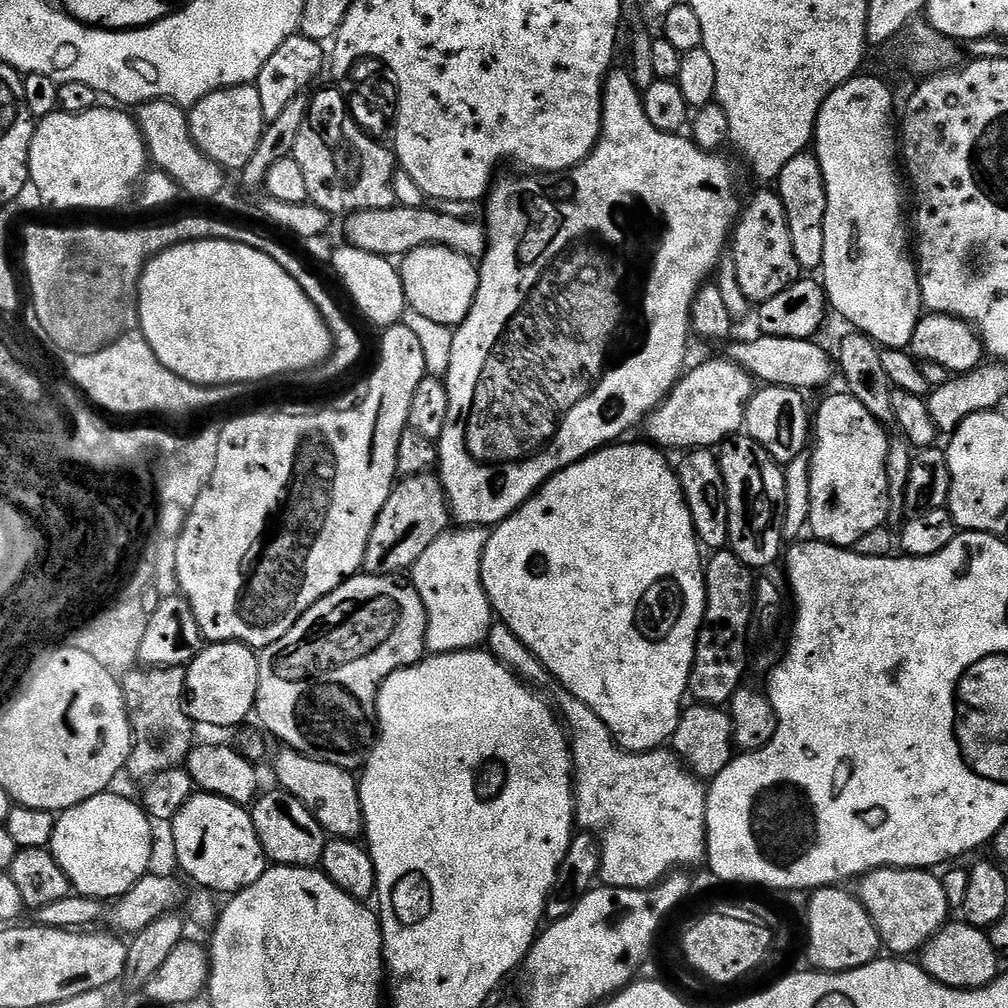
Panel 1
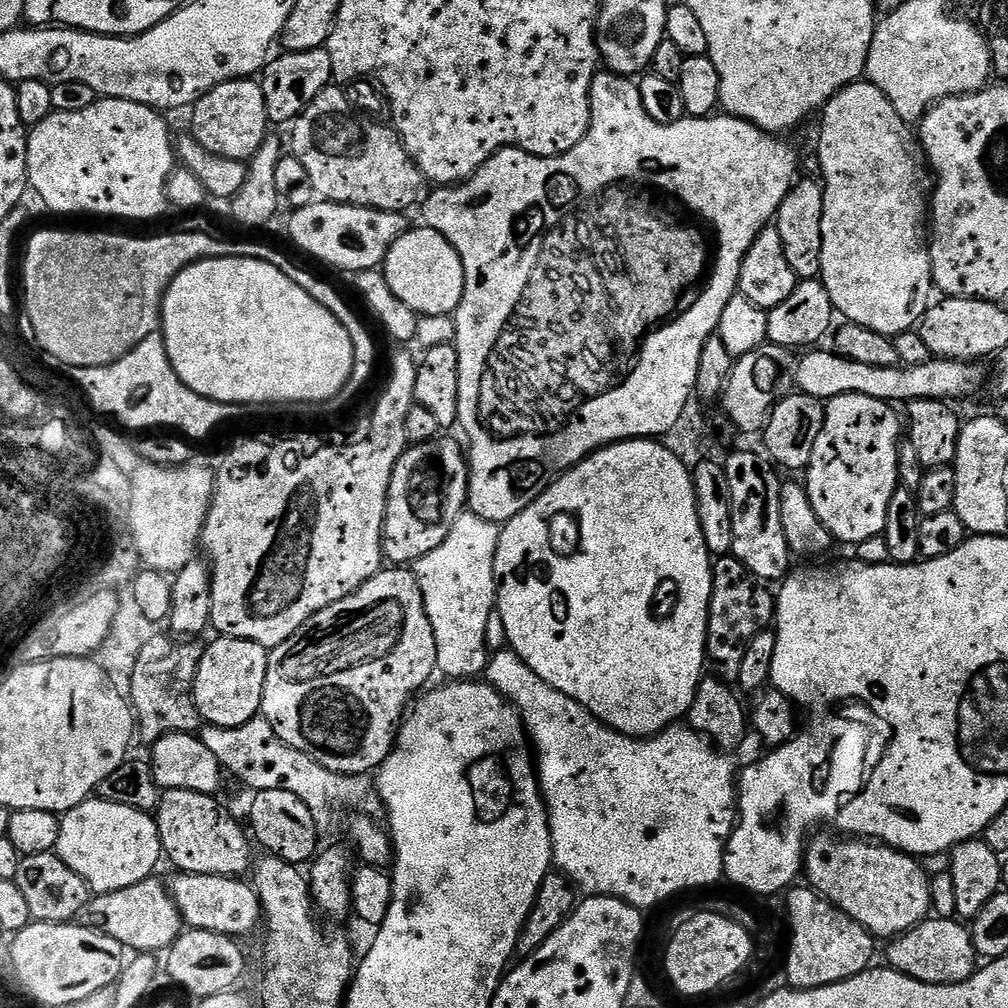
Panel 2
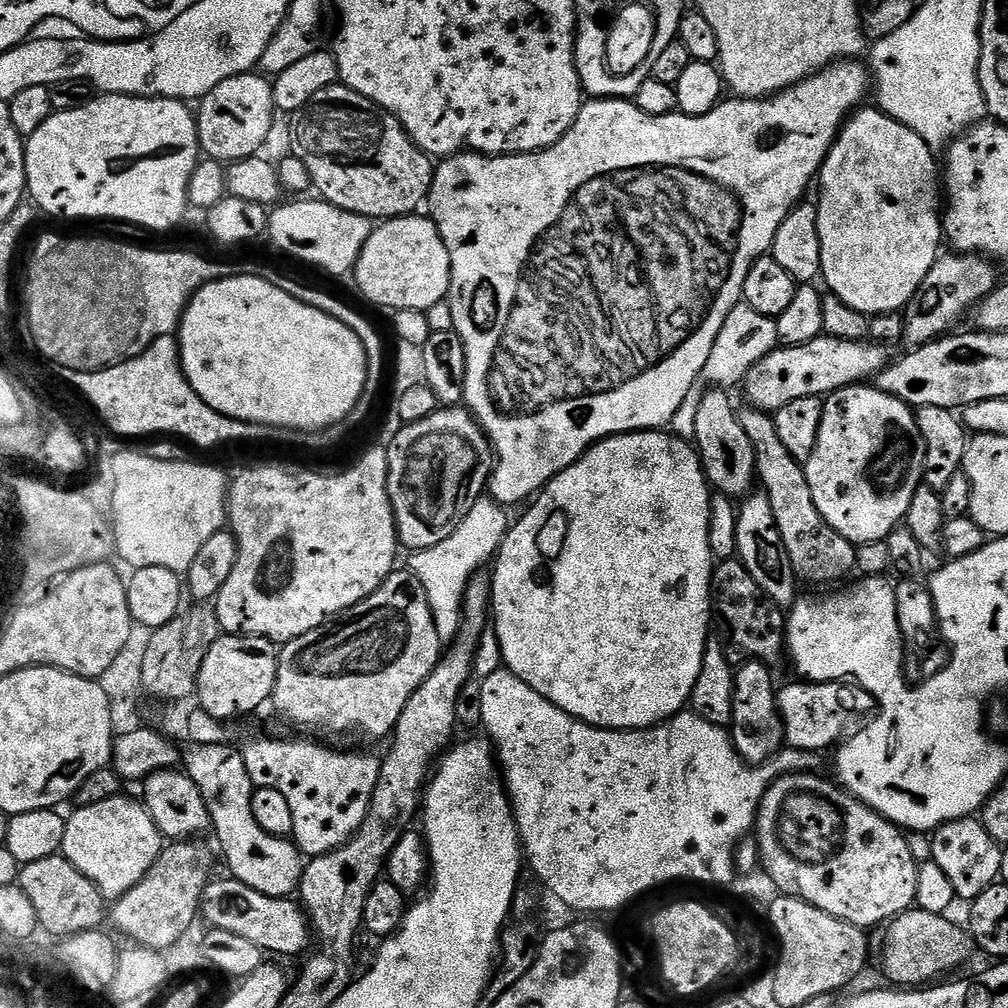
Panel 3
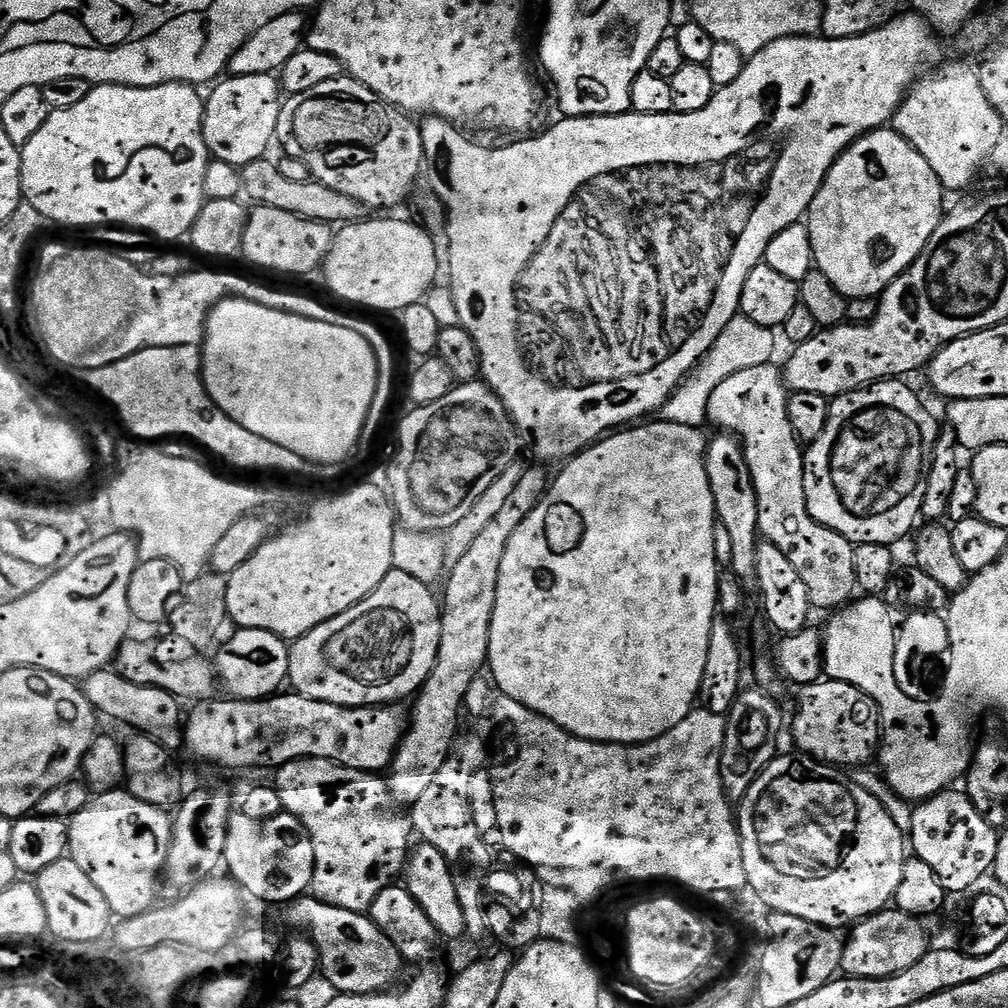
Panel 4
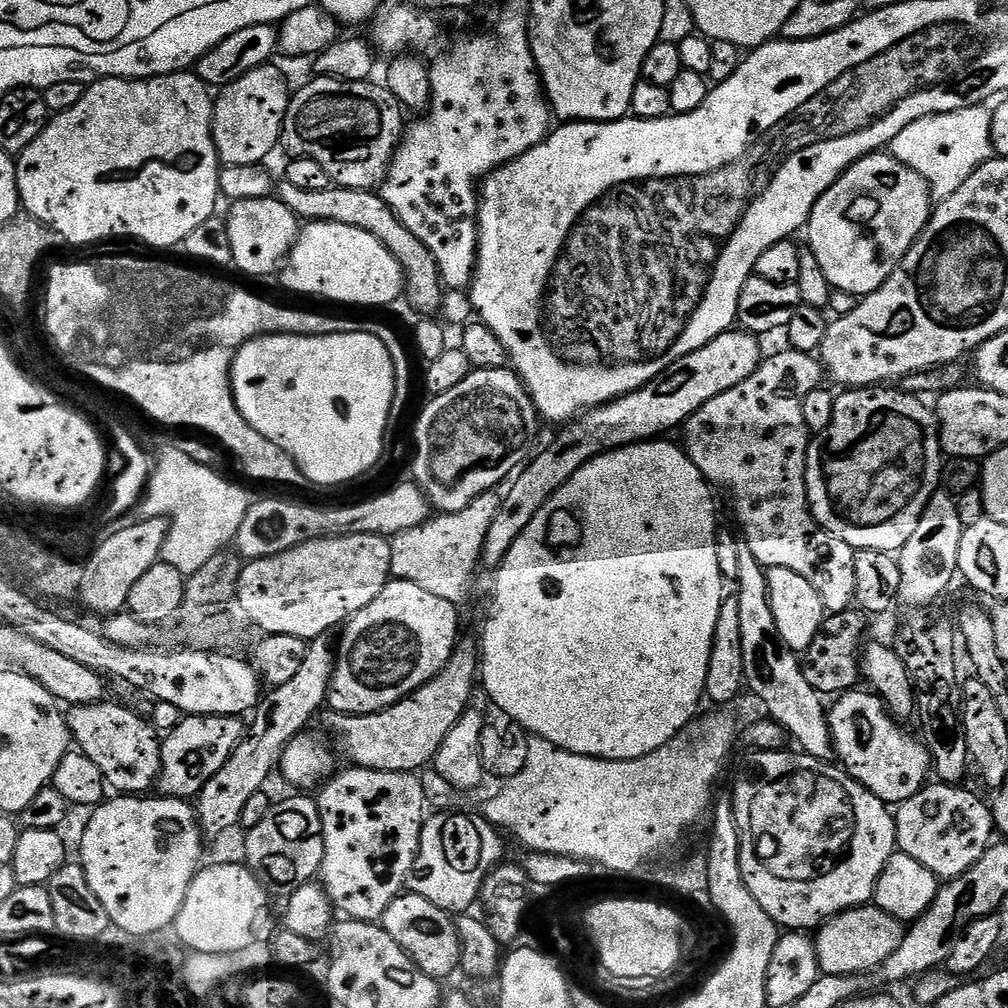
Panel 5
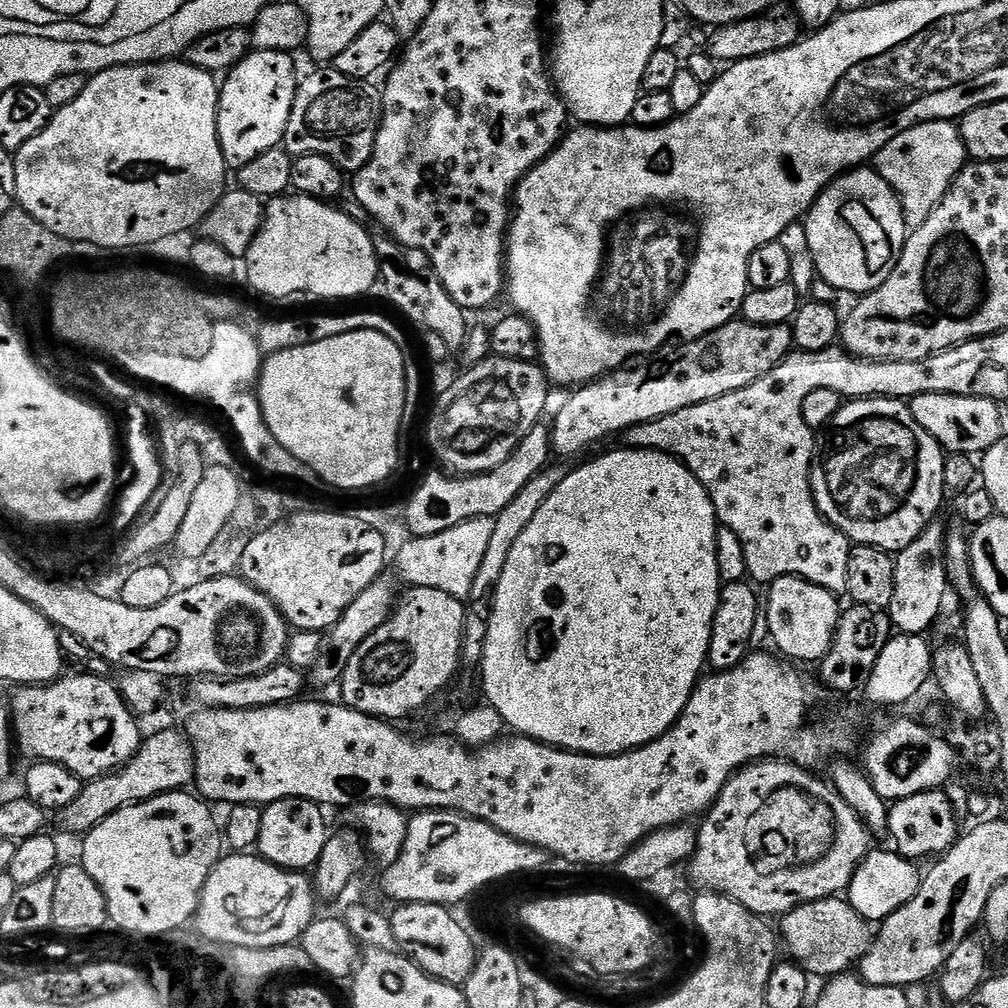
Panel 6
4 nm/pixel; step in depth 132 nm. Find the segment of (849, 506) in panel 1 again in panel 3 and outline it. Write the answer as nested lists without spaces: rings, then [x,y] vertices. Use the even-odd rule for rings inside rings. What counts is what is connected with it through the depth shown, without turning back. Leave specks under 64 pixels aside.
[[[867,383],[851,384],[849,388],[831,393],[824,400],[822,426],[814,454],[810,454],[803,465],[820,517],[851,544],[887,541],[888,535],[905,523],[911,498],[924,479],[924,445],[919,440],[915,411],[896,396]]]

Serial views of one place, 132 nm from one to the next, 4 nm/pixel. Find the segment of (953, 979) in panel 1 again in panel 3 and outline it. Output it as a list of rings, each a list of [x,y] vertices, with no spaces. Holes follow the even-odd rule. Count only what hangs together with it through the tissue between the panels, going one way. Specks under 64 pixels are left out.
[[[913,906],[891,921],[884,936],[884,953],[880,956],[885,978],[893,980],[896,986],[928,986],[937,979],[936,975],[944,978],[947,972],[954,971],[968,956],[970,936],[948,919],[947,915],[930,914]]]

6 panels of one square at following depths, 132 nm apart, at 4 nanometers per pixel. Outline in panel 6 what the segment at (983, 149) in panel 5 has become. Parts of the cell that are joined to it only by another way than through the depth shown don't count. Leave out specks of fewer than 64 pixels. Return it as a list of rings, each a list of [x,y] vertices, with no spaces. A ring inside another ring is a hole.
[[[927,120],[913,128],[899,132],[874,157],[874,170],[896,191],[904,211],[904,221],[911,230],[922,226],[942,202],[942,198],[964,169],[968,151],[960,140],[959,127],[951,120]]]

